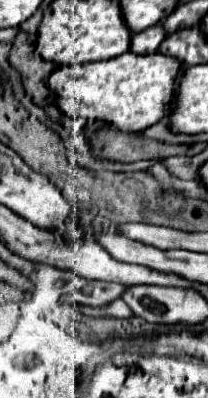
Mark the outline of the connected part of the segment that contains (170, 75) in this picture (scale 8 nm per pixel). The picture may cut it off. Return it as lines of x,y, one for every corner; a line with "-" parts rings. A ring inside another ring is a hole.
124,52
124,56
116,56
112,60
58,66
52,74
48,74
46,84
56,92
56,104
64,114
104,120
120,132
142,132
172,110
176,76
180,76
180,72
182,66
170,56
136,56
132,52

